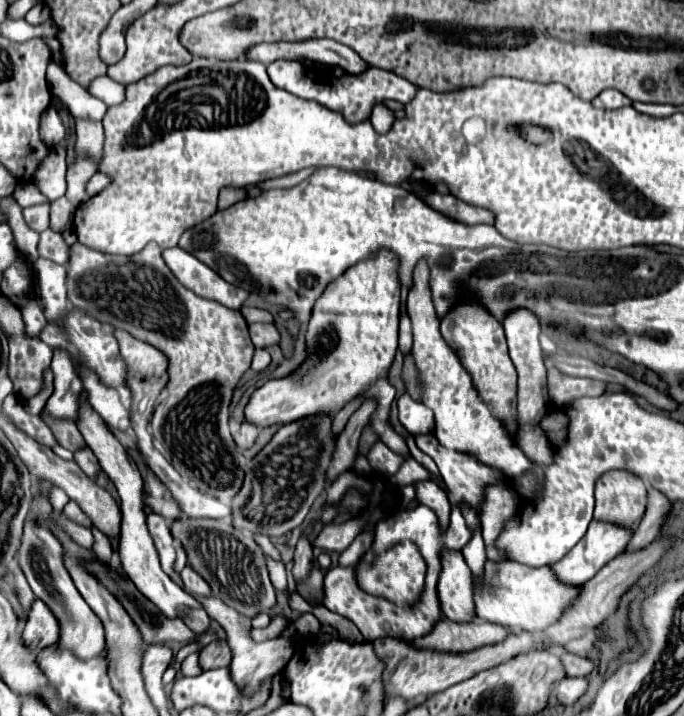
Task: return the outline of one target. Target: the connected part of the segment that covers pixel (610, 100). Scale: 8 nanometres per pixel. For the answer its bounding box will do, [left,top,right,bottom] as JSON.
[592,90,632,108]

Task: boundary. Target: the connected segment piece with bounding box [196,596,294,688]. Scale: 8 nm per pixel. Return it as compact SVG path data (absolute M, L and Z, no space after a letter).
M196 598L204 610L208 612L208 616L212 616L214 620L218 620L222 624L222 628L228 634L228 644L232 648L232 664L230 664L230 676L234 676L234 684L242 684L242 688L258 688L258 684L262 684L262 680L270 680L274 674L282 672L290 660L290 656L294 654L294 642L286 640L286 638L272 638L266 642L254 642L250 638L250 626L248 622L244 622L244 616L240 616L238 612L234 612L234 608L226 606L222 600L218 598Z

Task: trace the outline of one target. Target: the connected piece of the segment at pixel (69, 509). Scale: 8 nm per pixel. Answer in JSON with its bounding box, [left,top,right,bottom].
[62,502,92,528]

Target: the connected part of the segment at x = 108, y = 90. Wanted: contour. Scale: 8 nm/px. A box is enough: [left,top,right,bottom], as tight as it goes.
[86,76,124,106]

